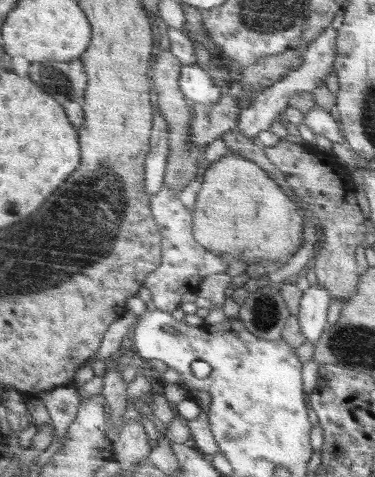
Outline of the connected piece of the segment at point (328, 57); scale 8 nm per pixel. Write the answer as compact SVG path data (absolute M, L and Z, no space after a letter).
M332 26L325 29L316 40L302 51L304 64L297 66L294 70L288 71L283 77L272 86L256 94L253 103L240 114L240 120L237 121L236 128L246 138L257 140L258 134L264 130L269 130L272 122L285 110L286 104L295 94L301 92L312 92L318 88L329 72L333 70L334 57L337 53L337 31Z

